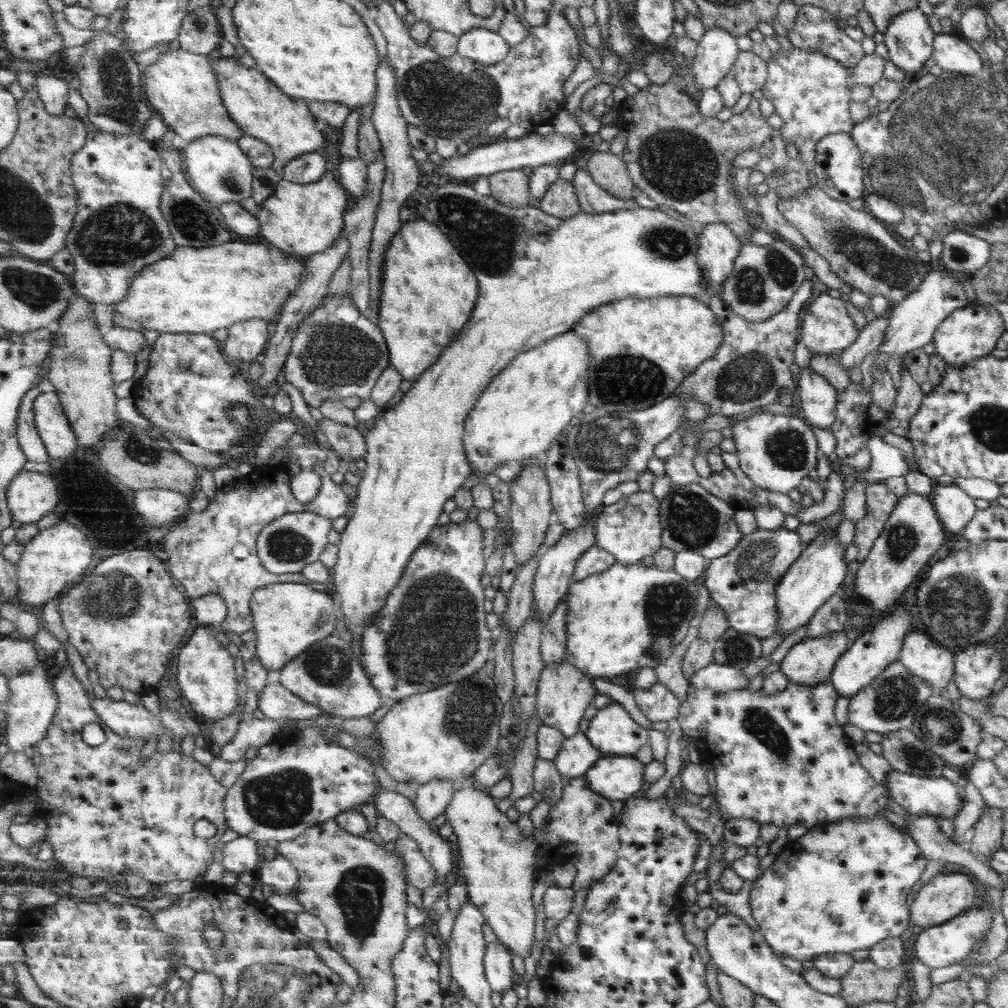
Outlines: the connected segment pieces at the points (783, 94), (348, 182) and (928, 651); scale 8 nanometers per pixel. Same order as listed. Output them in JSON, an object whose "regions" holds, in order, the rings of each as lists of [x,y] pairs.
{"regions":[[[[791,47],[771,53],[766,63],[765,85],[762,96],[773,104],[774,112],[783,120],[779,129],[782,139],[791,143],[810,170],[815,158],[815,143],[827,134],[848,133],[853,126],[848,104],[850,92],[847,89],[848,75],[835,59],[826,57],[819,51]]],[[[340,156],[338,173],[342,185],[348,190],[353,198],[362,197],[368,189],[368,164],[361,156]]],[[[921,630],[906,632],[898,661],[910,673],[923,679],[935,695],[942,694],[953,676],[953,654]]]]}

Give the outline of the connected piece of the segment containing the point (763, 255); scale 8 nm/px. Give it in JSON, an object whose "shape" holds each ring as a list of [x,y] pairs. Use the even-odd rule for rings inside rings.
{"shape":[[[775,239],[764,246],[741,243],[734,266],[722,282],[718,297],[743,320],[761,322],[783,310],[796,288],[805,280],[804,262],[791,244]]]}

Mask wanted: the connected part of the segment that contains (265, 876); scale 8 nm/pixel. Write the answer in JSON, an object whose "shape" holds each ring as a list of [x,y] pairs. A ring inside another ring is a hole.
{"shape":[[[277,855],[271,861],[263,861],[259,867],[259,880],[273,887],[277,895],[297,898],[300,872],[283,855]]]}

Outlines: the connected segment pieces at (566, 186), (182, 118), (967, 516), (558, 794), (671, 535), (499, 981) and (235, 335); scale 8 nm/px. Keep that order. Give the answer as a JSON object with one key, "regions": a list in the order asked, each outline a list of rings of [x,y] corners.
{"regions":[[[[563,179],[550,186],[537,205],[547,214],[561,219],[569,219],[582,213],[577,191],[573,181]]],[[[171,45],[170,50],[159,54],[157,60],[155,64],[143,69],[144,92],[162,120],[174,129],[180,142],[190,143],[211,135],[238,141],[245,135],[223,102],[219,77],[207,55]]],[[[935,484],[931,504],[940,524],[953,534],[961,534],[976,511],[973,498],[954,485]]],[[[539,758],[534,770],[534,783],[534,788],[545,802],[553,806],[563,796],[566,778],[559,772],[554,761]]],[[[700,484],[671,485],[670,491],[661,500],[661,511],[663,545],[675,552],[691,550],[691,552],[699,553],[703,558],[709,560],[719,559],[730,553],[742,540],[743,534],[738,531],[734,521],[734,508],[722,498],[707,493]]],[[[489,943],[487,945],[484,968],[486,976],[494,992],[502,992],[513,988],[513,959],[507,945]]],[[[254,318],[232,324],[228,328],[229,336],[221,346],[222,352],[235,362],[252,362],[270,341],[267,323],[266,320]]]]}

